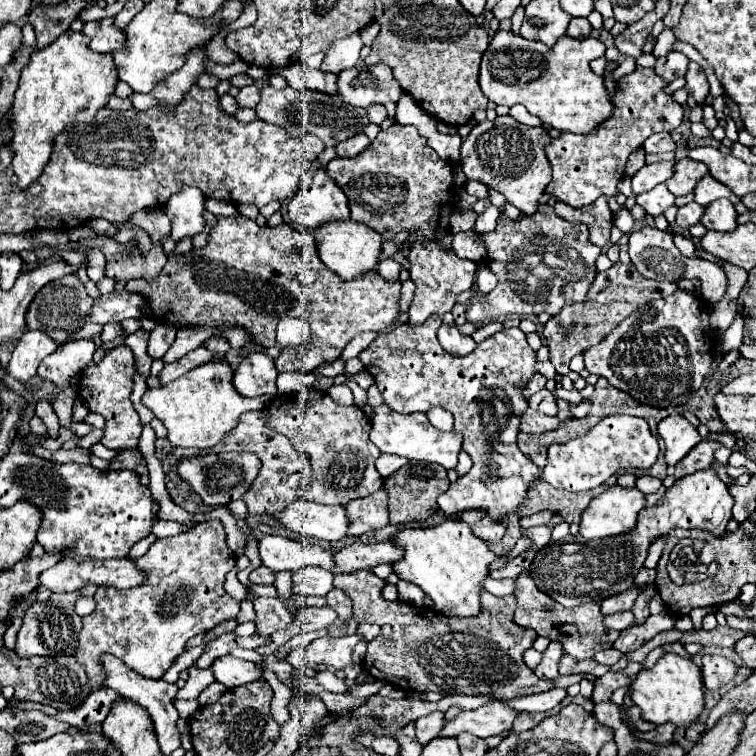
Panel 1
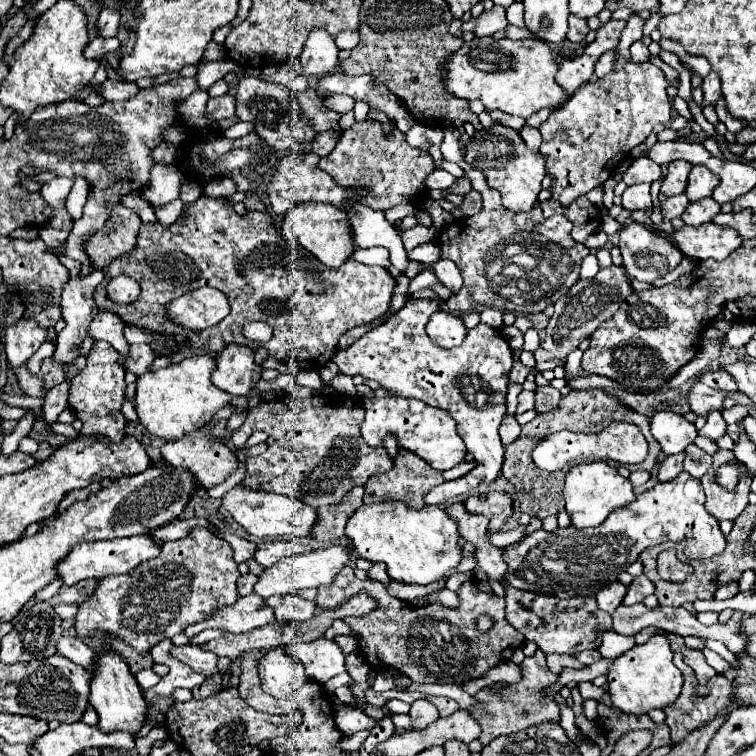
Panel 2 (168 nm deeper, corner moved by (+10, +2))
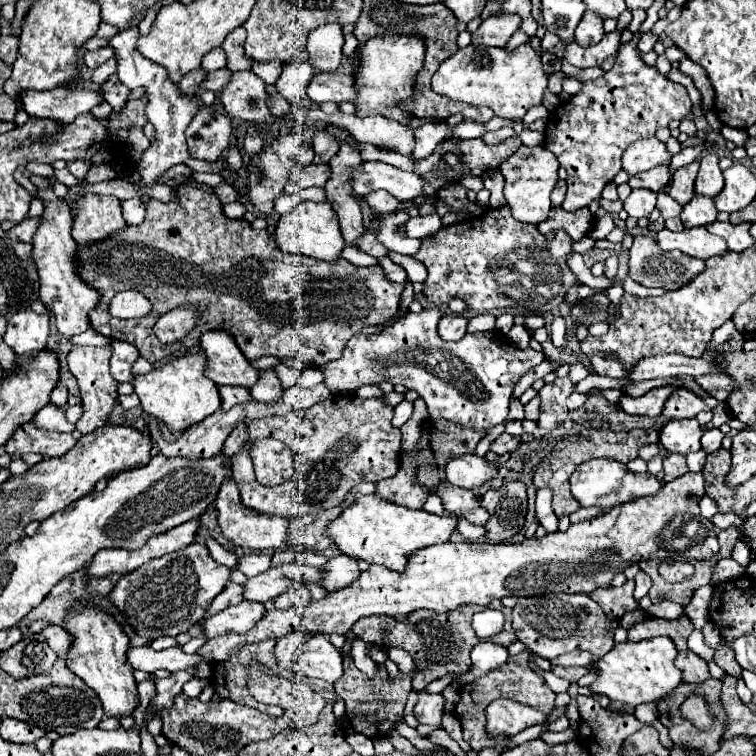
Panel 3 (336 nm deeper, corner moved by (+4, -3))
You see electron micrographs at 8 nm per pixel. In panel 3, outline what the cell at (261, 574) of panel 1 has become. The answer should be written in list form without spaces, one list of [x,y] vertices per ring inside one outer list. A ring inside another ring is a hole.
[[[227,584],[225,590],[223,590],[221,594],[217,594],[217,596],[215,596],[215,602],[211,602],[211,606],[207,608],[207,614],[203,616],[203,622],[205,622],[207,618],[215,616],[217,612],[225,610],[225,608],[239,604],[241,600],[243,600],[243,586],[239,586],[239,584]]]

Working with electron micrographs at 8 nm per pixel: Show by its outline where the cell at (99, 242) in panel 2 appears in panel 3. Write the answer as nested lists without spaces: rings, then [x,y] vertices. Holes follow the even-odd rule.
[[[85,194],[77,202],[77,214],[73,218],[71,236],[77,244],[91,244],[125,228],[121,216],[121,202],[115,196]]]

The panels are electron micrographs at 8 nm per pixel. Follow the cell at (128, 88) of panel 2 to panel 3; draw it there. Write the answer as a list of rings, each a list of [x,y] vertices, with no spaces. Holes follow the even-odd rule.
[[[21,90],[21,108],[31,118],[51,118],[59,124],[75,120],[79,114],[87,114],[93,106],[103,102],[103,96],[93,90]]]

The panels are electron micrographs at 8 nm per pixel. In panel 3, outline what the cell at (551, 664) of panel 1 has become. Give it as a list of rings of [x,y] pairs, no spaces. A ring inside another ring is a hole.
[[[527,650],[515,656],[509,656],[509,660],[505,664],[501,664],[499,668],[487,672],[485,676],[475,678],[473,682],[467,684],[467,688],[459,688],[459,702],[453,708],[455,718],[461,722],[463,728],[463,740],[475,750],[483,750],[487,746],[506,745],[509,738],[506,736],[497,736],[489,738],[485,732],[485,708],[497,700],[497,698],[511,698],[517,702],[527,702],[529,706],[549,714],[549,710],[553,710],[553,700],[555,700],[555,692],[545,684],[545,680],[535,674],[529,666],[527,666]]]

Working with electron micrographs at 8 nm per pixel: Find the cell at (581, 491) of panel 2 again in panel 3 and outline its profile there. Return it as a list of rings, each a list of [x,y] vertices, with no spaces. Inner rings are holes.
[[[589,460],[589,462],[581,464],[571,476],[571,494],[579,500],[579,504],[581,506],[599,506],[603,510],[623,504],[629,498],[653,496],[659,488],[661,488],[661,482],[653,474],[649,474],[649,472],[635,474],[617,460]]]

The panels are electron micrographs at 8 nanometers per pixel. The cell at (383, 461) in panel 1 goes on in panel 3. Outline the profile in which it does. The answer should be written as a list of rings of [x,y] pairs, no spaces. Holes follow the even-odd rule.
[[[403,400],[401,404],[395,406],[395,416],[393,416],[393,426],[395,428],[401,428],[413,414],[413,402],[407,402]]]

